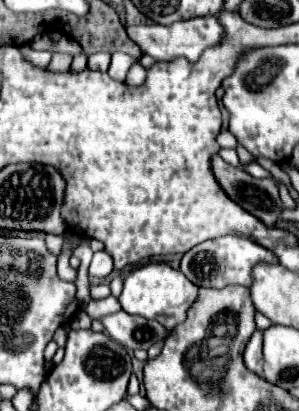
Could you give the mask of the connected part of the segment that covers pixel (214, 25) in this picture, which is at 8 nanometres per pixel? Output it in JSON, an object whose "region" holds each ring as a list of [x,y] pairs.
{"region":[[[204,16],[204,18],[192,18],[184,22],[174,22],[170,26],[160,26],[160,24],[150,24],[150,26],[128,26],[128,36],[142,48],[144,54],[156,58],[156,60],[174,60],[176,56],[184,56],[188,60],[196,60],[204,48],[210,48],[220,40],[222,28],[214,16]]]}

